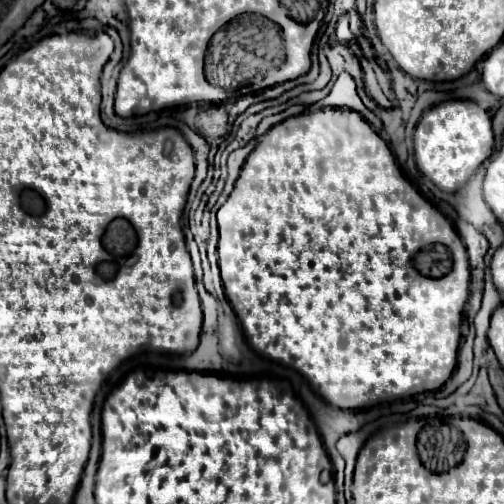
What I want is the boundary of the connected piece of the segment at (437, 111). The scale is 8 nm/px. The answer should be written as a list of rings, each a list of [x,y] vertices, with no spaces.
[[[449,100],[424,111],[414,133],[418,169],[442,191],[458,191],[492,155],[494,135],[490,115],[472,100]]]

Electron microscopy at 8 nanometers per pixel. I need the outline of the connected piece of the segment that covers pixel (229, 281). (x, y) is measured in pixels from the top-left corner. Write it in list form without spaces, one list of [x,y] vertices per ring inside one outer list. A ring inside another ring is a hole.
[[[326,107],[316,113],[302,113],[274,125],[266,135],[258,139],[256,149],[248,155],[246,163],[242,165],[234,191],[230,193],[228,201],[218,209],[218,227],[220,227],[218,263],[222,271],[222,283],[226,289],[226,297],[240,319],[248,343],[256,347],[256,351],[304,373],[314,385],[316,393],[320,393],[330,405],[340,409],[366,407],[374,399],[376,389],[382,389],[386,395],[418,395],[440,389],[456,367],[456,351],[458,341],[461,339],[460,327],[464,303],[469,296],[470,267],[466,247],[462,245],[454,224],[424,198],[415,186],[412,187],[402,177],[386,141],[380,139],[356,111]]]

